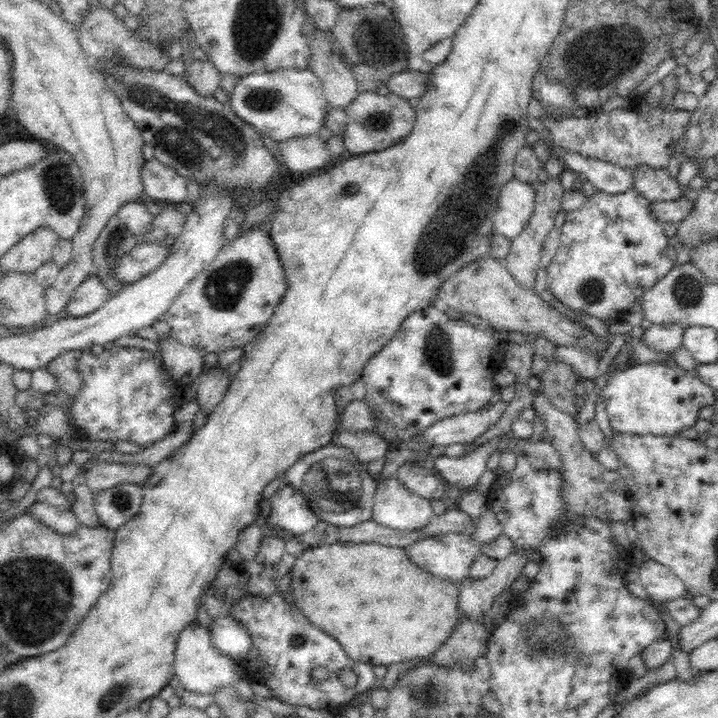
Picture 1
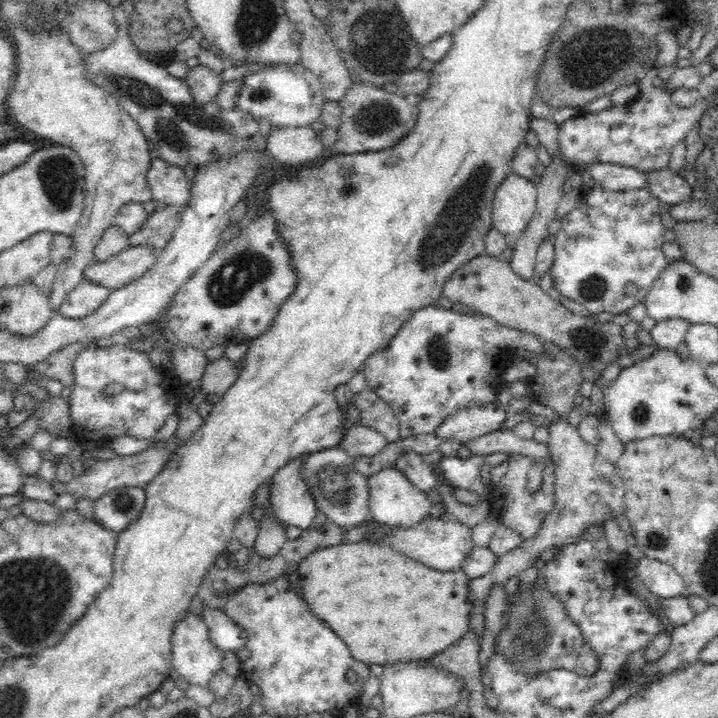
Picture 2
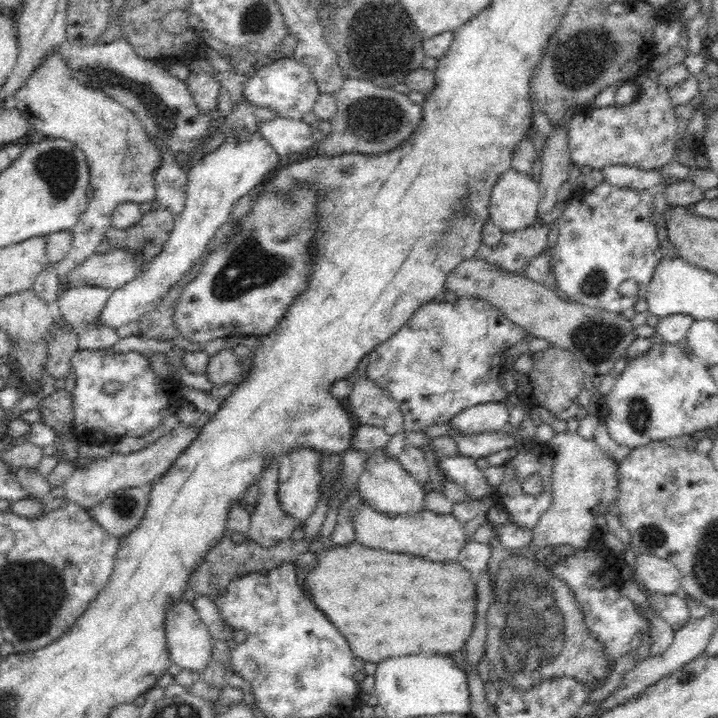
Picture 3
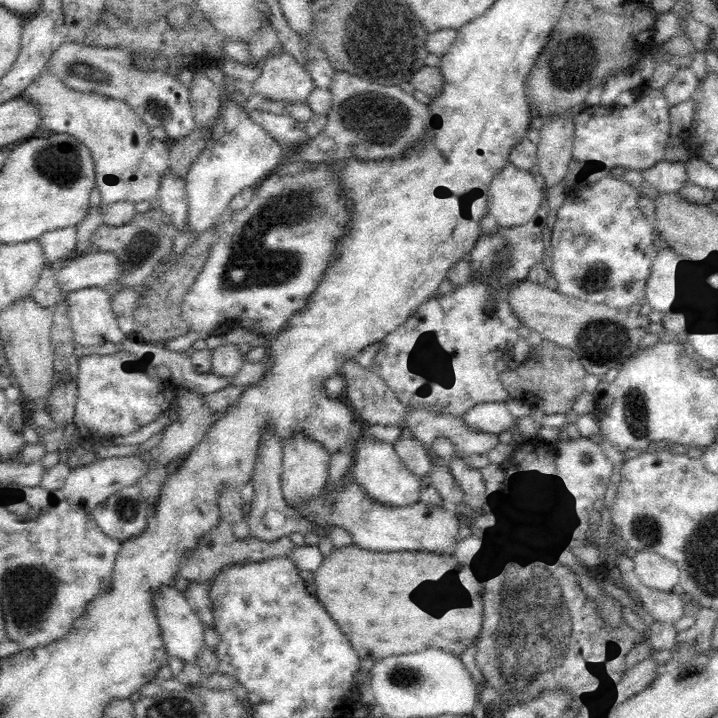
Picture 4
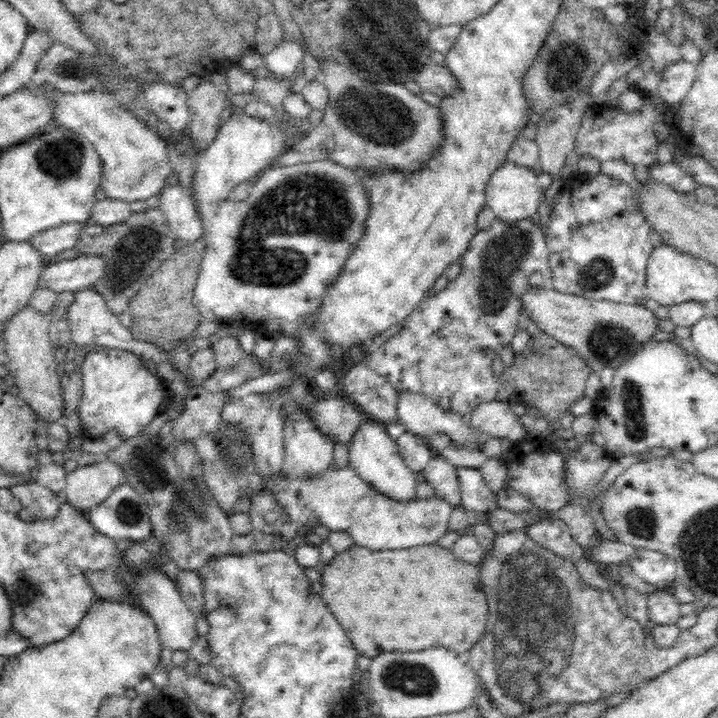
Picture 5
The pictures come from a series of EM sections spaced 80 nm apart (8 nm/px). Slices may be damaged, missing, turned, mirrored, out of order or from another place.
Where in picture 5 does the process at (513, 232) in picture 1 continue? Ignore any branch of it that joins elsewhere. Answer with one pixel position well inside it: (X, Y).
(513, 194)

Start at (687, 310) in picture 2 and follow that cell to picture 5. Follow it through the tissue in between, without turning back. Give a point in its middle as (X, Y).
(672, 278)

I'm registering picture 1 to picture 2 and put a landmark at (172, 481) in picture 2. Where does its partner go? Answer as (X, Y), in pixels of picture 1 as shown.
(172, 481)

